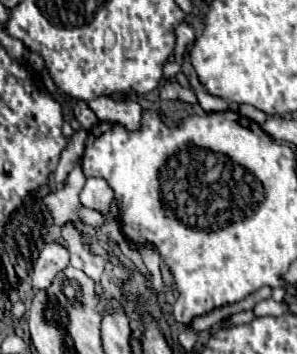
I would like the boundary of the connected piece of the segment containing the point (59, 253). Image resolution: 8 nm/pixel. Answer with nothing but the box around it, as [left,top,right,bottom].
[32,243,68,291]

